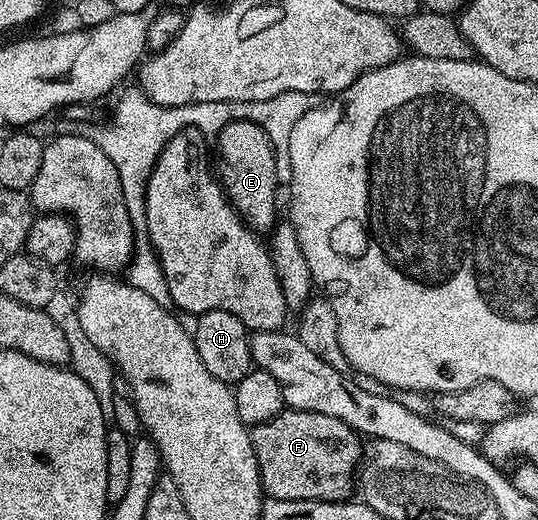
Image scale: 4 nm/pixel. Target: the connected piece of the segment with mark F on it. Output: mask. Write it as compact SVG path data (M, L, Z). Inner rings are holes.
M286 408L272 420L253 427L250 439L266 498L344 502L351 497L364 442L351 426L344 424L344 420L320 412Z

